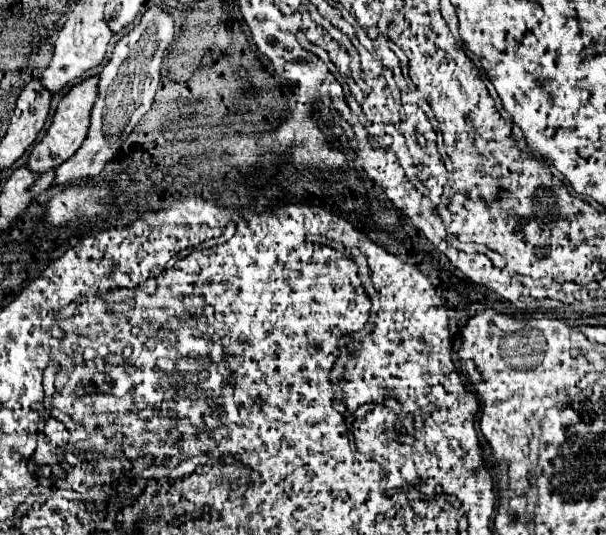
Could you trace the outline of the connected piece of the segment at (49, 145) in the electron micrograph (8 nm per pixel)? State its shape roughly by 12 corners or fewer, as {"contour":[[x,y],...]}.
{"contour":[[98,77],[74,85],[26,167],[60,167],[82,145]]}

